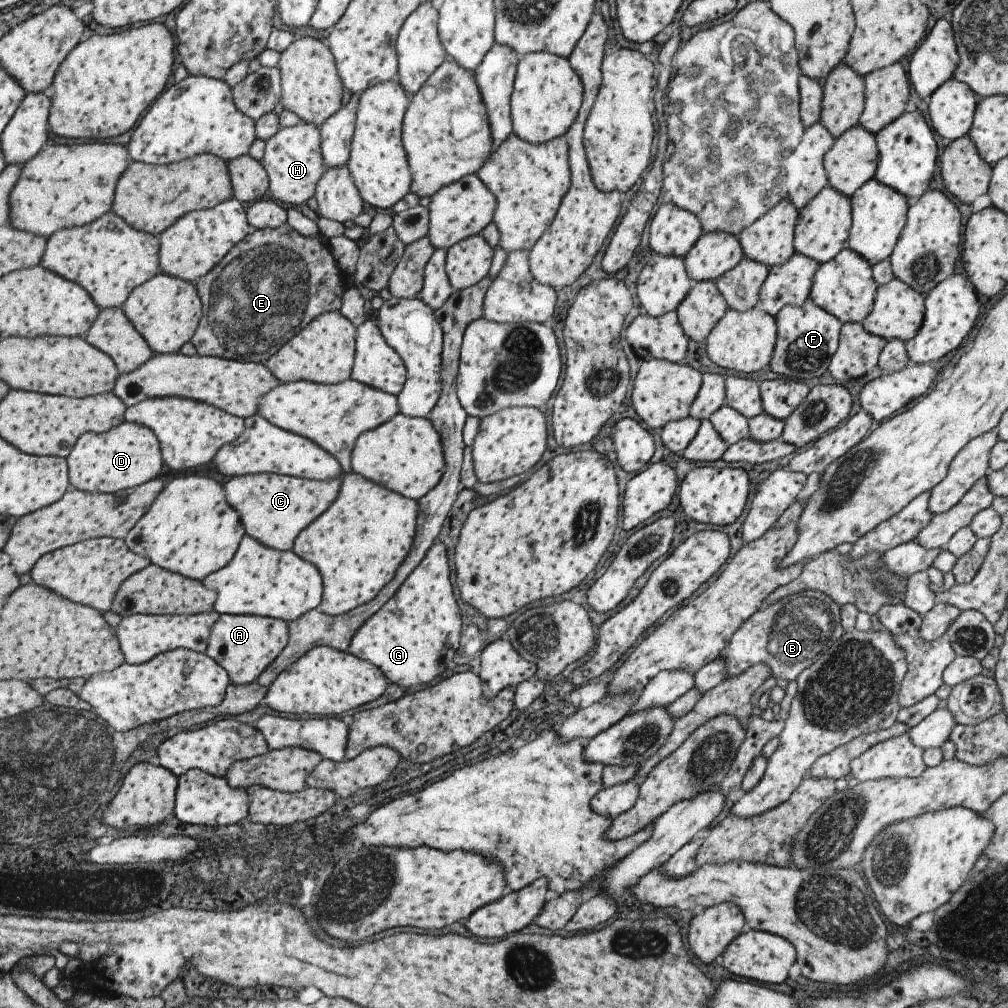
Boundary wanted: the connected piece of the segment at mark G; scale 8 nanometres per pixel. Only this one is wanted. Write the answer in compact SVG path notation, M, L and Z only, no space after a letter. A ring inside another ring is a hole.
M435 542L424 558L411 570L406 580L400 585L393 597L373 614L354 633L347 651L358 658L375 664L385 675L388 683L410 688L410 686L426 686L444 670L452 665L454 654L459 651L462 636L462 616L454 597L454 588L450 582L450 564L448 564L447 548Z

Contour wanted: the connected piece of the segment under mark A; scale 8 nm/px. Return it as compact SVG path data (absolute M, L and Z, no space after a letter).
M223 614L213 624L205 653L229 674L232 683L247 685L274 662L288 639L289 623L285 620L258 615Z

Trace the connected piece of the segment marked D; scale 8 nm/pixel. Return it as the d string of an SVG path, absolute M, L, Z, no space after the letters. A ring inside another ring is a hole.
M126 420L105 433L85 432L66 460L71 488L104 494L131 489L158 477L165 463L153 430Z

